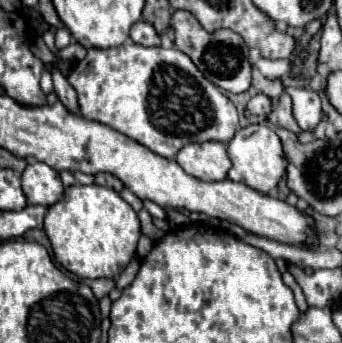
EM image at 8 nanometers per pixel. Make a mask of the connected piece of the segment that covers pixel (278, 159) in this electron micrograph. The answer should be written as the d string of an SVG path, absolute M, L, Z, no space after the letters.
M252 124L252 126L240 128L236 136L226 144L226 148L232 160L232 168L228 172L228 178L232 182L244 182L248 188L268 194L278 186L280 178L286 174L286 158L282 152L282 142L278 134L268 126Z

